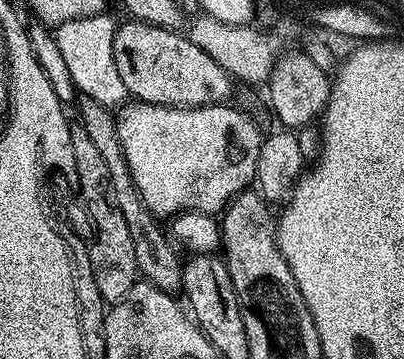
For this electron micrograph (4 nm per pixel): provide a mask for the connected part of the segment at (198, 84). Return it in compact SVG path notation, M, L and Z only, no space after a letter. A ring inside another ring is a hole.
M124 20L114 36L114 65L135 101L159 106L215 106L232 90L233 79L188 36L175 29Z

